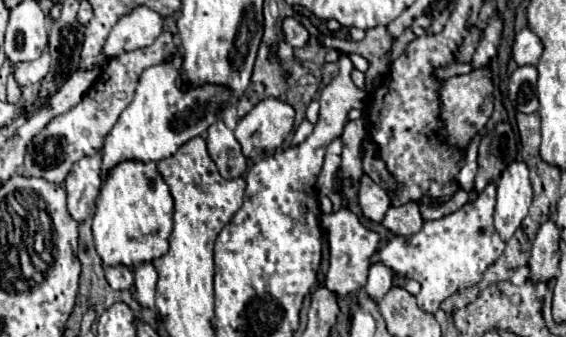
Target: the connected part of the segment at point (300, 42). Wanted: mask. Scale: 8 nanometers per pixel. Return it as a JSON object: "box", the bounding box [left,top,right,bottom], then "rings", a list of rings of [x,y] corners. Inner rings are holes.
{"box":[280,17,310,49],"rings":[[[284,17],[280,31],[282,31],[282,41],[294,49],[304,47],[308,43],[308,37],[310,37],[308,29],[300,21],[296,21],[294,17]]]}

